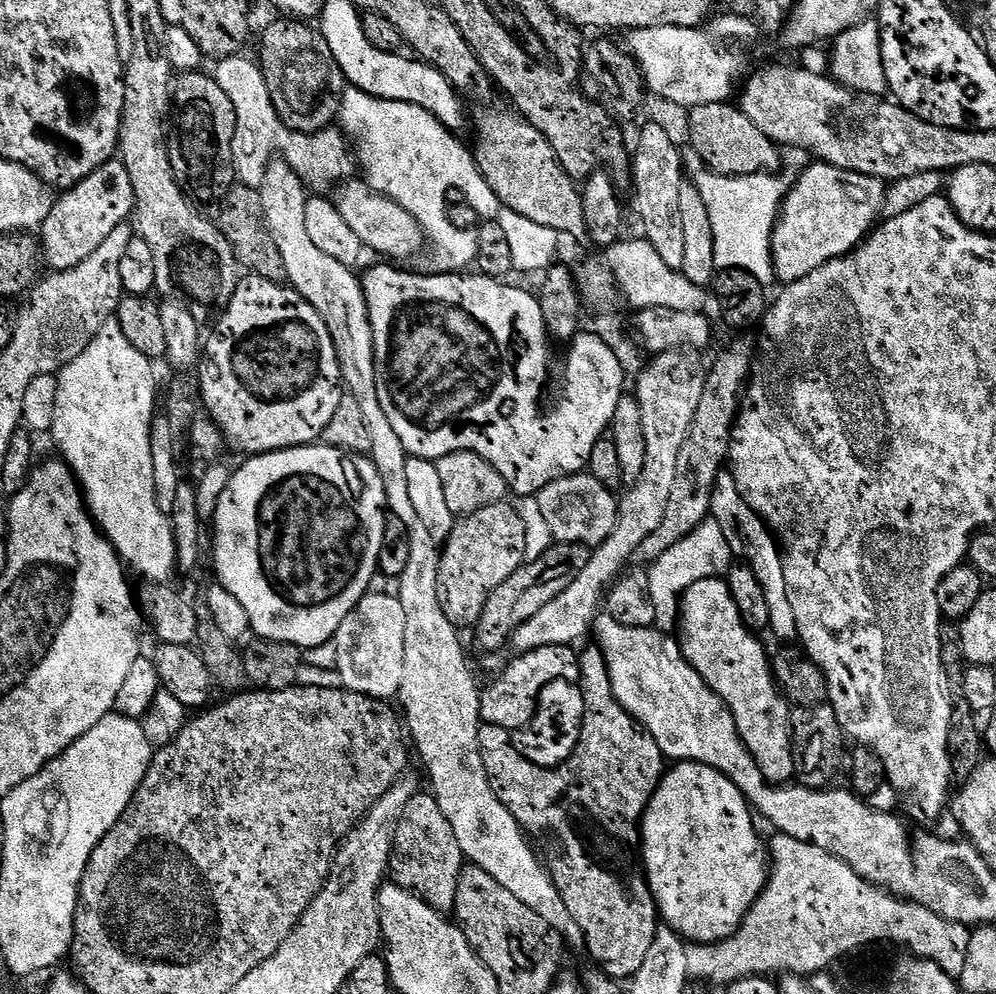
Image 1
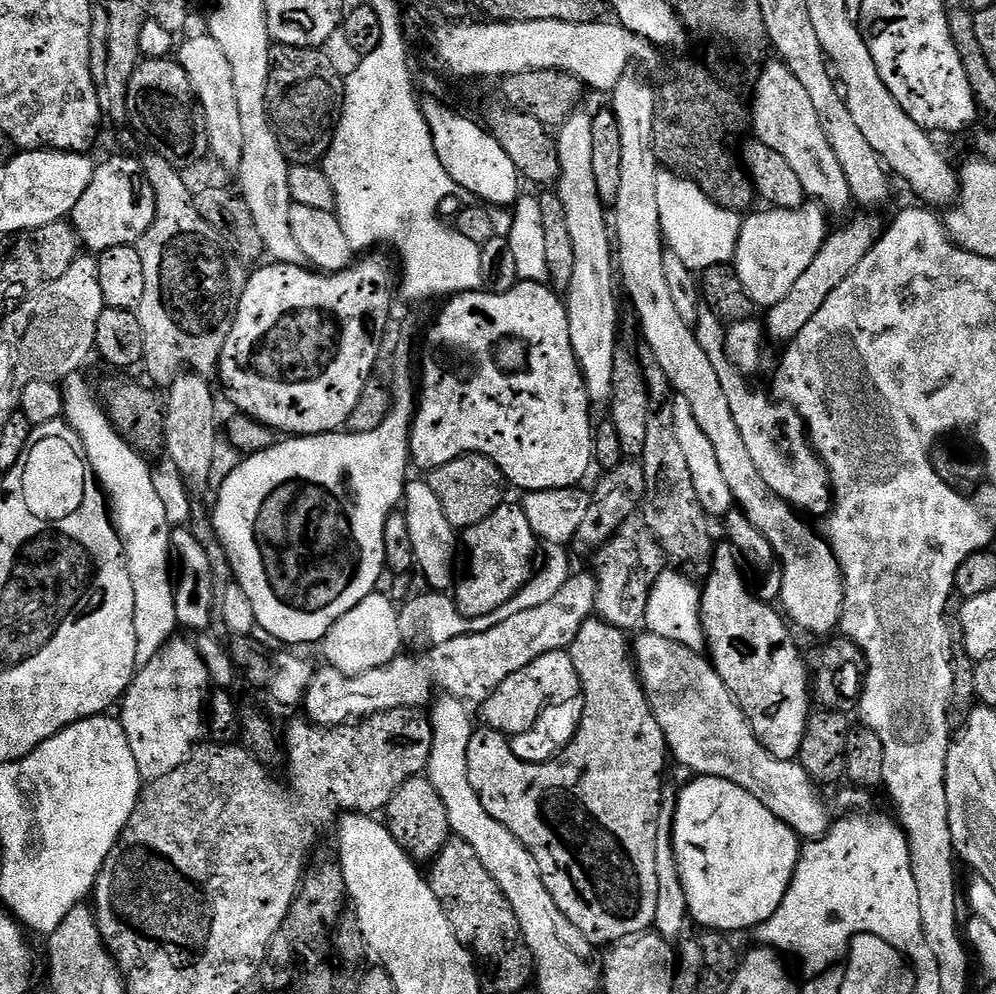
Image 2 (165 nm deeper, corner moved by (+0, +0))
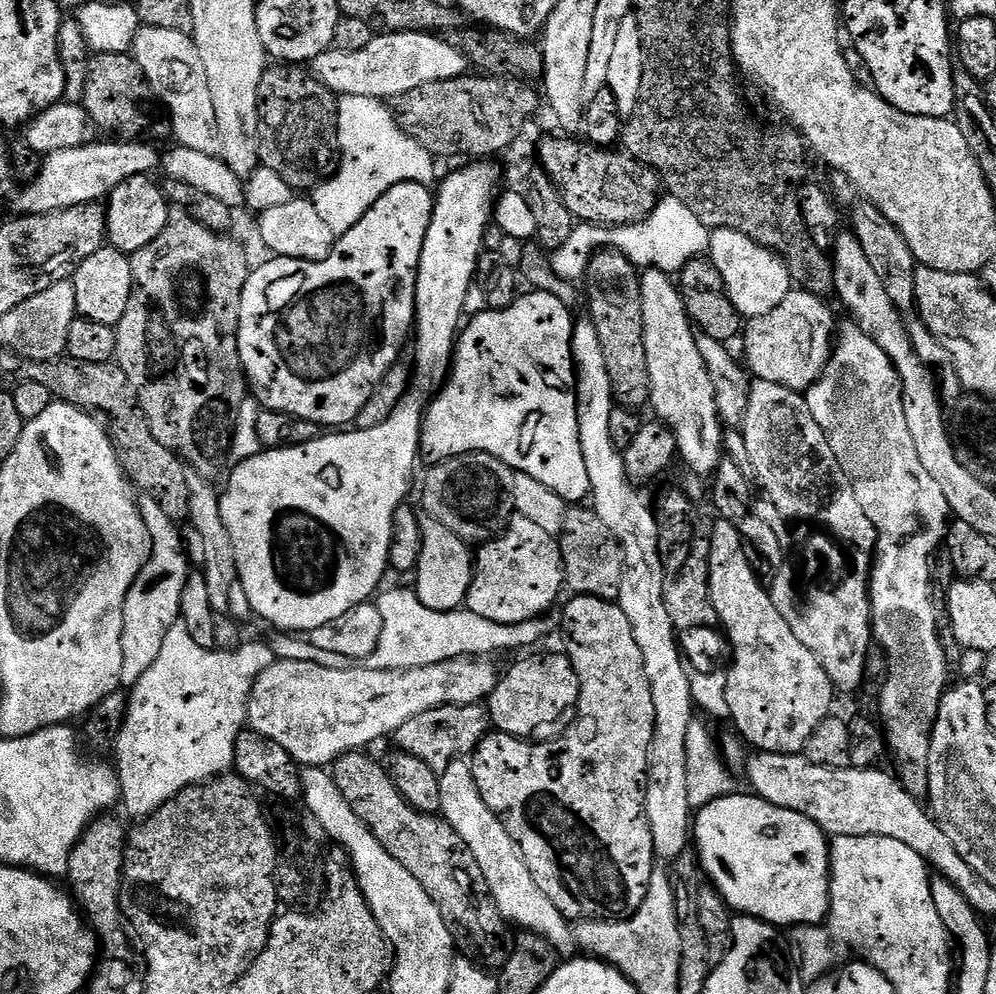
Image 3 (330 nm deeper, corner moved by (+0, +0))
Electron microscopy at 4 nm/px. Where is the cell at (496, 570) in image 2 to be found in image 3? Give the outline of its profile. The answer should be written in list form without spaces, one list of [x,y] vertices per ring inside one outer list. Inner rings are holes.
[[[513,515],[499,536],[483,541],[477,548],[466,608],[489,625],[511,626],[543,617],[560,591],[565,591],[560,541],[530,522],[530,518]]]

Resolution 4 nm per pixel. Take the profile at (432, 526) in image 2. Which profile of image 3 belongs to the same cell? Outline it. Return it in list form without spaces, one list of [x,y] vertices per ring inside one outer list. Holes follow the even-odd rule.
[[[421,515],[420,525],[422,526],[422,554],[418,558],[416,567],[418,582],[414,589],[415,594],[423,604],[430,606],[430,610],[457,611],[468,599],[474,563],[473,553],[465,541],[459,540],[453,532],[446,530],[446,526],[442,526],[442,522],[438,522],[433,516]]]

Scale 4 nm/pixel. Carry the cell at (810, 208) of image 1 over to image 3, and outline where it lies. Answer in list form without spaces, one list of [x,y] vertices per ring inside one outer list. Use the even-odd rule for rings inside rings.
[[[715,229],[708,238],[707,255],[714,266],[718,266],[718,272],[726,282],[730,302],[734,302],[741,317],[770,314],[770,310],[774,310],[774,306],[778,306],[778,302],[782,302],[782,298],[793,291],[794,281],[784,259],[778,253],[751,240],[746,234],[738,234],[738,230]]]

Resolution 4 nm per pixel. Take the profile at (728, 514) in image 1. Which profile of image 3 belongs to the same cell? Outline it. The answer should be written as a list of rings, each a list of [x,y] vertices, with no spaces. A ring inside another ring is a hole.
[[[649,267],[640,277],[640,285],[642,286],[642,330],[646,342],[646,367],[650,373],[650,408],[660,415],[657,417],[666,422],[675,434],[679,459],[681,461],[684,459],[685,464],[698,475],[704,478],[711,477],[725,455],[725,429],[722,427],[718,414],[714,382],[710,382],[706,362],[702,362],[702,354],[698,354],[697,333],[694,331],[693,322],[688,318],[684,296],[680,292],[677,281],[669,273],[662,272],[658,268]]]

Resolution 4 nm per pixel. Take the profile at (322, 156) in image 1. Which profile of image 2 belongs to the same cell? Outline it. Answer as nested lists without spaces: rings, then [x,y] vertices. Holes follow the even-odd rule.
[[[210,35],[192,36],[181,48],[179,45],[178,59],[186,70],[192,83],[192,91],[196,93],[196,99],[200,101],[204,111],[211,159],[216,159],[224,168],[239,169],[242,154],[242,118],[238,118],[238,104],[234,98],[234,76],[230,74],[230,62],[226,62],[222,46],[218,46],[218,42],[214,42]]]

